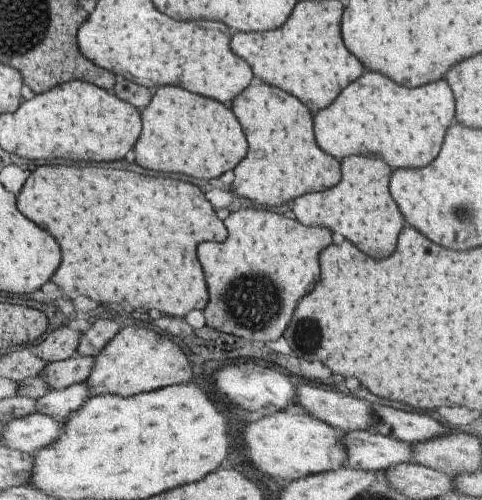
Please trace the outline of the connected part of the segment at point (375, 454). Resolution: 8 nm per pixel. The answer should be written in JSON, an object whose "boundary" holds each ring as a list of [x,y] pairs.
{"boundary":[[[356,429],[344,435],[347,465],[354,469],[384,472],[400,463],[412,463],[411,443],[396,441],[372,430]]]}

